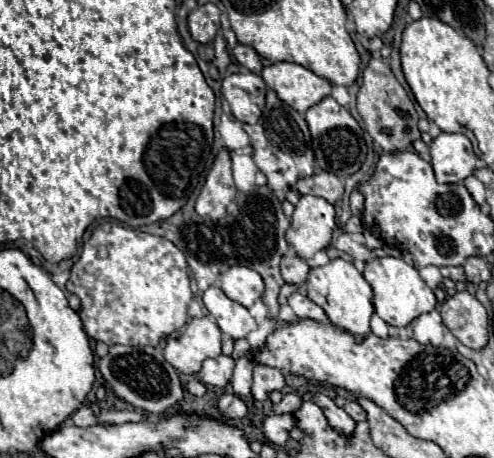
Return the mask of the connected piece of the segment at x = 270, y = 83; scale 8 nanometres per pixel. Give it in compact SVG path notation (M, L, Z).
M273 63L261 71L261 79L277 97L299 113L331 93L331 83L297 63Z

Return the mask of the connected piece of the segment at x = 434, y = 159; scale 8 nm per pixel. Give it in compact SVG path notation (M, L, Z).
M441 133L431 143L431 165L439 183L459 183L473 175L477 155L461 133Z

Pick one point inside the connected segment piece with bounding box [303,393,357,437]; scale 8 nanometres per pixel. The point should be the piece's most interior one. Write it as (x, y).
(339, 421)

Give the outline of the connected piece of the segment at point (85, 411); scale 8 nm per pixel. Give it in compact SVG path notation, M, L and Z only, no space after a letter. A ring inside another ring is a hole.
M83 405L83 407L79 407L75 413L73 413L73 423L77 425L77 427L91 427L91 425L95 425L97 423L97 415L91 411L91 407L87 407L87 405Z

